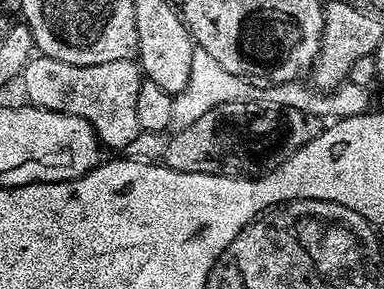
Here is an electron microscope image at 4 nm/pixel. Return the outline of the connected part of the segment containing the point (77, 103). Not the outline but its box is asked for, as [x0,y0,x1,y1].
[22,55,142,150]

